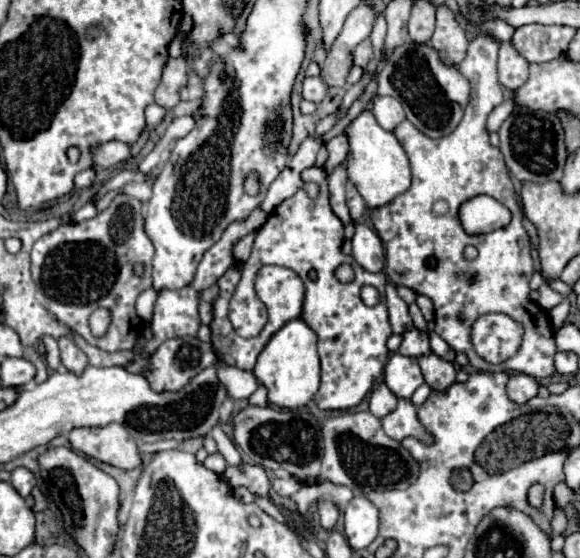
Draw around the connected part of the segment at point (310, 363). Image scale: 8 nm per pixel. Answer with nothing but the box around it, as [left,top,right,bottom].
[253,318,319,410]

